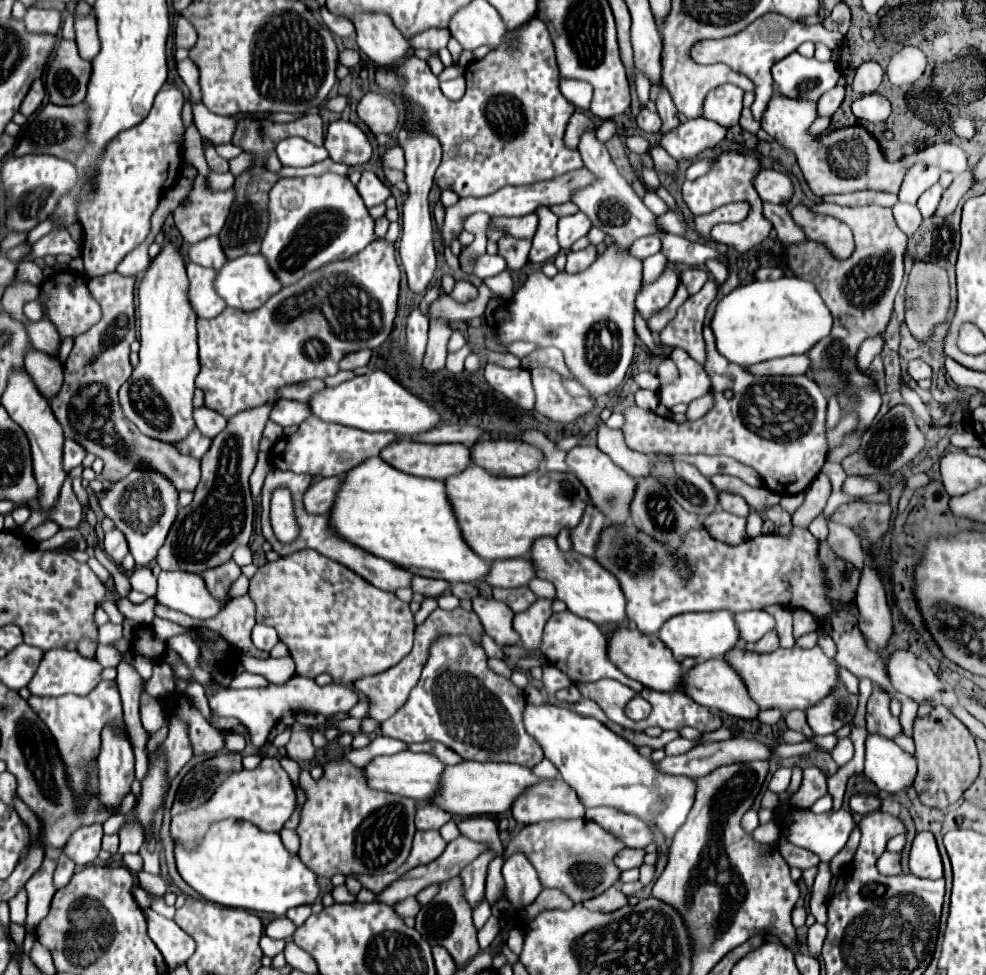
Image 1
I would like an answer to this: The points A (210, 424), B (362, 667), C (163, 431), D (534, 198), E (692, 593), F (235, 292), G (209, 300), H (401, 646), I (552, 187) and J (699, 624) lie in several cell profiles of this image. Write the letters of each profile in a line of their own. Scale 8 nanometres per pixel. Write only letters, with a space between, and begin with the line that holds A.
A
B H
C
D I
E
F
G
J

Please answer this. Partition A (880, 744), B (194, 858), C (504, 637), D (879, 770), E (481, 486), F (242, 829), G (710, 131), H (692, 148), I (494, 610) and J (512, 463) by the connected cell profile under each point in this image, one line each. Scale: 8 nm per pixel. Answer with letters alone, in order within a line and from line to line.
A D
B F
C I
E
G H
J

